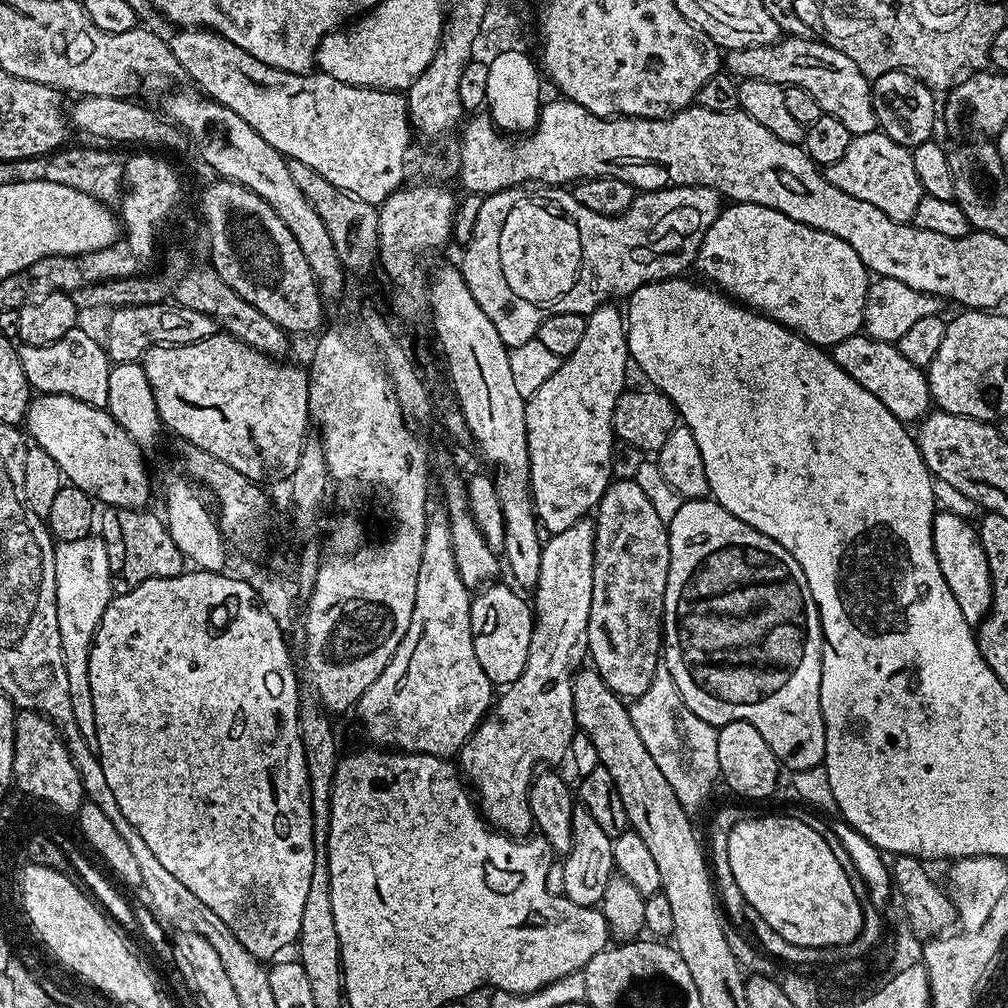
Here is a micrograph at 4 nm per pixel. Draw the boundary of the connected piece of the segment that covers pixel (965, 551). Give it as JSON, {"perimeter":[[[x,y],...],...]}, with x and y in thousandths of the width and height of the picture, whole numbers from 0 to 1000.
{"perimeter":[[[933,506],[925,516],[925,533],[935,573],[938,573],[938,581],[942,581],[942,589],[946,589],[950,605],[954,605],[954,613],[970,621],[984,604],[984,570],[969,521],[963,515]]]}

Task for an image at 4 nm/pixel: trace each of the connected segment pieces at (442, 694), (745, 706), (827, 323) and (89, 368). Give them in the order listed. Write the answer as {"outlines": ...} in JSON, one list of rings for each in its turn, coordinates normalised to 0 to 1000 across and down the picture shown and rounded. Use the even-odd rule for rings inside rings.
{"outlines":[[[[426,494],[423,498],[423,534],[419,538],[419,562],[415,562],[415,585],[413,586],[413,596],[411,597],[411,609],[407,613],[407,625],[403,625],[403,633],[399,633],[395,645],[391,645],[391,653],[387,653],[383,665],[379,665],[379,669],[375,669],[375,673],[371,673],[367,685],[363,685],[363,688],[359,688],[355,699],[357,718],[361,721],[362,728],[369,733],[366,735],[370,739],[376,740],[381,744],[414,746],[424,750],[448,752],[455,747],[465,730],[471,726],[472,721],[476,719],[476,715],[480,713],[490,697],[490,680],[486,677],[486,673],[482,673],[482,669],[478,669],[478,661],[474,657],[473,651],[470,650],[470,633],[468,632],[468,622],[466,621],[467,604],[468,591],[466,590],[466,585],[459,579],[458,573],[454,569],[454,562],[451,561],[450,545],[446,536],[446,514],[444,513],[442,502],[439,495]]],[[[705,494],[697,496],[679,496],[673,510],[662,517],[663,537],[665,538],[665,565],[661,573],[661,593],[659,594],[659,622],[657,624],[657,659],[669,673],[669,681],[677,688],[681,700],[696,712],[696,716],[707,720],[717,720],[724,716],[744,716],[756,732],[760,732],[760,740],[783,767],[789,768],[796,764],[804,764],[816,759],[819,744],[819,724],[815,712],[815,696],[813,682],[815,681],[815,645],[817,633],[813,629],[813,602],[804,589],[804,581],[800,577],[800,569],[796,569],[796,562],[788,558],[788,554],[768,534],[760,534],[748,522],[736,518],[724,506]]],[[[729,200],[715,205],[712,216],[708,216],[700,228],[700,236],[696,236],[688,266],[699,274],[695,275],[703,283],[709,284],[719,294],[739,306],[755,310],[777,325],[791,329],[805,341],[812,341],[818,347],[856,326],[863,271],[855,256],[851,256],[849,249],[835,240],[835,236],[808,228],[796,220],[788,220],[788,216],[780,216],[780,212],[772,208]]],[[[76,323],[71,325],[65,331],[62,331],[62,335],[58,335],[58,339],[50,339],[50,343],[30,343],[29,341],[20,341],[18,348],[20,350],[20,358],[22,359],[22,371],[26,371],[28,376],[29,386],[35,387],[37,390],[46,393],[68,393],[74,397],[85,399],[90,405],[106,406],[107,403],[107,388],[109,387],[109,371],[111,370],[107,350],[103,347],[103,342],[98,336],[95,337],[87,329],[82,329],[82,324]]]]}

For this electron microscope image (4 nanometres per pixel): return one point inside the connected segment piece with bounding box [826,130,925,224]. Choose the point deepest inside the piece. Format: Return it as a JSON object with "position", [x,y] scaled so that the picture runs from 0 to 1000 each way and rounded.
{"position":[868,167]}

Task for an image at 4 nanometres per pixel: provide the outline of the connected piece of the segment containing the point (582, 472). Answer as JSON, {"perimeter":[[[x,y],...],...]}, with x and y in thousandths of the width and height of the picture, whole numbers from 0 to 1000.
{"perimeter":[[[607,300],[593,302],[588,310],[583,311],[581,327],[577,327],[573,343],[564,353],[557,356],[554,367],[535,383],[533,389],[525,394],[520,402],[528,471],[528,499],[535,523],[544,530],[562,526],[569,522],[569,518],[580,515],[594,500],[597,490],[607,476],[609,403],[621,387],[619,376],[623,373],[623,365],[625,366],[621,313],[609,303]]]}

